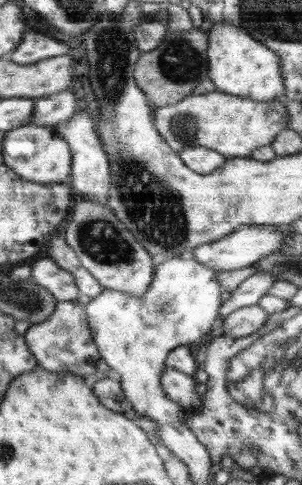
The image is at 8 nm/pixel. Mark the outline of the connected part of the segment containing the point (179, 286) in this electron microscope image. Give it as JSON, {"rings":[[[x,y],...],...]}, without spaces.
{"rings":[[[181,256],[169,260],[160,259],[155,261],[151,284],[143,292],[143,296],[129,296],[127,292],[104,287],[95,298],[85,304],[88,324],[99,355],[115,371],[125,398],[133,404],[133,410],[138,415],[153,418],[153,421],[159,424],[185,423],[186,411],[165,395],[161,376],[166,368],[165,360],[169,352],[183,344],[195,347],[218,324],[216,320],[223,305],[221,293],[224,291],[217,280],[217,273],[219,270],[198,263],[195,256],[189,259]]]}

